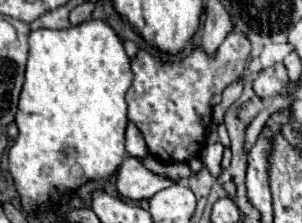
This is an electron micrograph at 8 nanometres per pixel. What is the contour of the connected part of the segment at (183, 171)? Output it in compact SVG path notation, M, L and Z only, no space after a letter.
M147 156L141 160L143 166L147 170L151 170L153 174L159 174L159 176L165 176L173 182L179 182L179 180L189 180L191 178L191 170L187 164L161 164L159 160L155 160L153 156Z

